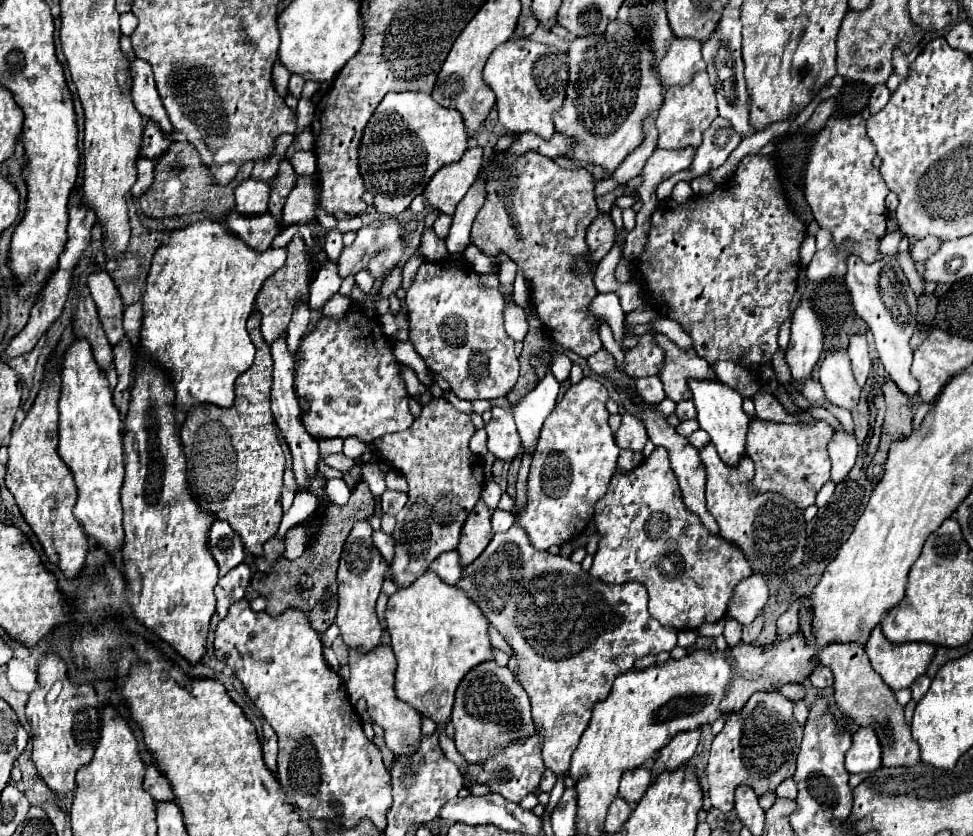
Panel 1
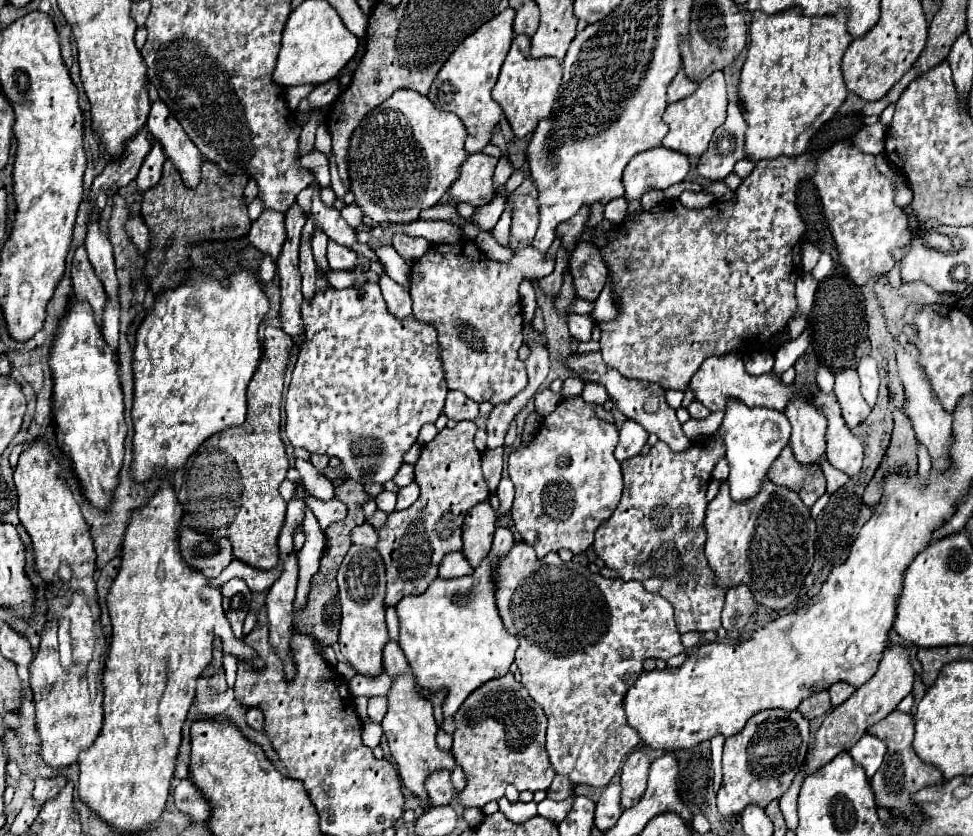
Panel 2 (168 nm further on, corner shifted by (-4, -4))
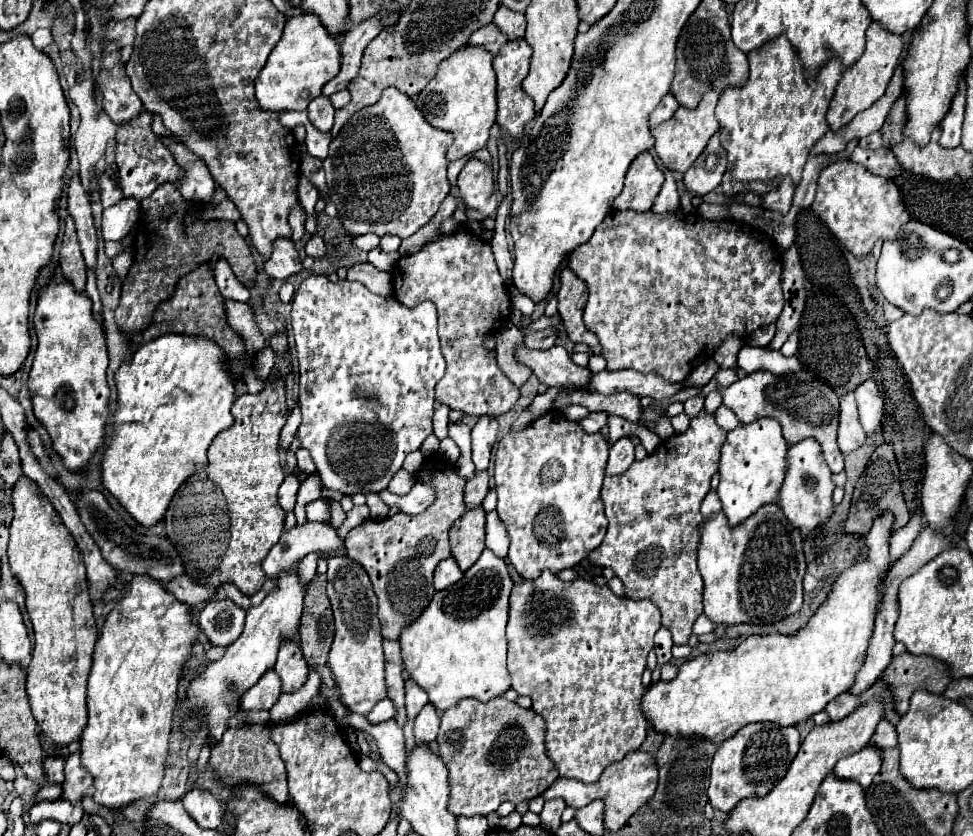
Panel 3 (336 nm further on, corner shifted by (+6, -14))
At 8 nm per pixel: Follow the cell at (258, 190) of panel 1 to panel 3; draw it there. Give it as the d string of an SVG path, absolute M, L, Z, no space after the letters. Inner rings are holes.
M280 238L274 242L274 252L272 252L270 260L266 260L264 270L268 276L272 276L276 280L286 280L286 278L302 272L298 250L294 248L292 240Z

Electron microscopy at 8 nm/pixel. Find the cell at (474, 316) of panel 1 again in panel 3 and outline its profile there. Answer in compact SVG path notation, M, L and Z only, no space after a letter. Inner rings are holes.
M458 228L452 234L436 236L418 252L400 258L392 276L394 296L402 304L414 308L430 300L438 310L438 334L446 358L446 374L436 384L436 400L452 410L474 416L500 416L508 412L520 398L520 390L498 368L496 354L482 346L484 338L500 330L512 314L506 284L494 262L492 244L476 238L468 228Z

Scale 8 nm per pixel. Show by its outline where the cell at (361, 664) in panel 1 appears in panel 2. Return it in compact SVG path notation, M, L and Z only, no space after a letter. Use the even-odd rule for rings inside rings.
M412 672L392 676L392 688L386 694L386 698L388 698L388 712L382 720L382 728L384 728L384 734L390 744L390 754L398 766L398 774L400 774L404 786L420 798L422 806L428 806L428 796L424 790L426 776L438 768L452 770L454 758L450 752L442 752L436 748L434 736L438 732L438 724L434 720L432 702L418 692L416 678Z

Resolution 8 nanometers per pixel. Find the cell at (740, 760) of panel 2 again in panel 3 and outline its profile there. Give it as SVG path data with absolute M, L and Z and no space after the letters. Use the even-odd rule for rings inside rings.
M772 722L744 726L730 740L724 740L714 754L708 786L710 804L722 812L730 812L738 800L766 796L784 778L790 762L798 754L798 748L800 736L796 726L782 728Z

